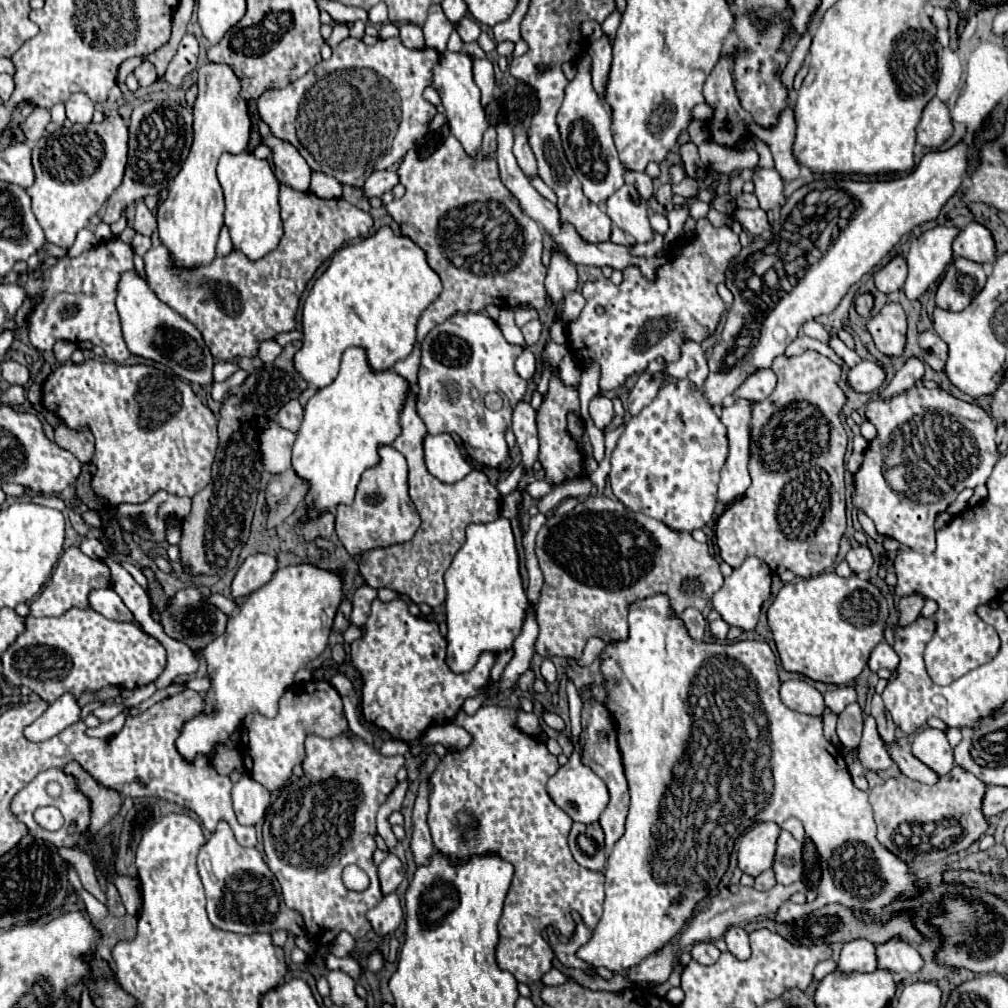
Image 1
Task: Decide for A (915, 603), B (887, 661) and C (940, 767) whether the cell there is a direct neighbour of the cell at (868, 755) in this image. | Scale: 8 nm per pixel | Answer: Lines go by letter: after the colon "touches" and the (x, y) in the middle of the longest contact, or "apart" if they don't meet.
A: apart
B: apart
C: apart

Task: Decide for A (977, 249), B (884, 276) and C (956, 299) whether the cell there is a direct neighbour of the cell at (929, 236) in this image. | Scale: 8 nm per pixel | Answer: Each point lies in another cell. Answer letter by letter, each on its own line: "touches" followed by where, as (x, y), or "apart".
A: touches (952, 243)
B: touches (907, 272)
C: touches (944, 271)

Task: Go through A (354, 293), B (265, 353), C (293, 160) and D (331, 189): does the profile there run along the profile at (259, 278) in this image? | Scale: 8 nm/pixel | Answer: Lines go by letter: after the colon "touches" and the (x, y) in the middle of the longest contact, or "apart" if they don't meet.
A: touches (349, 242)
B: touches (260, 342)
C: touches (293, 188)
D: touches (323, 198)

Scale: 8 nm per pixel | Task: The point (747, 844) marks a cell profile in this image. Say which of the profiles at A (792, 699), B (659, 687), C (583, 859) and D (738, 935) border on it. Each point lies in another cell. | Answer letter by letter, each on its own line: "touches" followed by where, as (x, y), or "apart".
A: apart
B: touches (752, 825)
C: apart
D: apart

